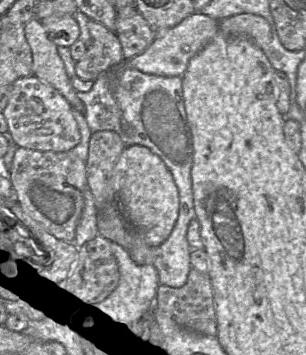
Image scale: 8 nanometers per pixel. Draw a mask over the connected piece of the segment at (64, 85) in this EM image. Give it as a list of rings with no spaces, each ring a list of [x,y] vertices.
[[[33,18],[24,26],[24,32],[32,52],[33,75],[58,90],[75,110],[84,114],[85,105],[77,97],[58,46],[49,39],[43,24]]]

